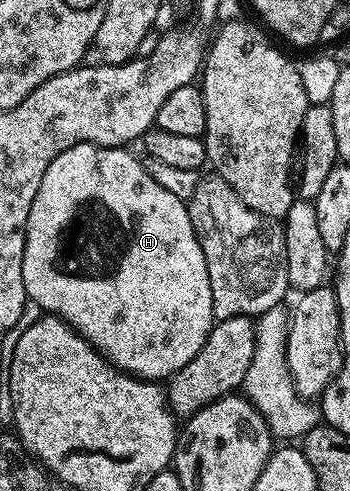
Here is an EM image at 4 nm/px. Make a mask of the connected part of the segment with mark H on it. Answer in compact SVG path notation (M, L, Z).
M79 143L66 149L66 153L58 153L58 157L50 161L50 169L46 169L42 185L38 185L38 193L30 205L22 257L22 281L26 285L29 300L38 304L41 312L65 319L95 351L99 351L119 371L135 375L138 379L167 381L183 367L190 365L198 349L206 345L206 337L212 332L214 322L214 297L210 293L210 273L206 273L206 257L202 253L202 245L198 245L194 225L190 225L187 202L174 197L174 193L167 189L162 189L162 185L158 185L158 181L150 177L147 166L143 162L139 163L130 152L131 150L123 147L99 147L93 143Z

